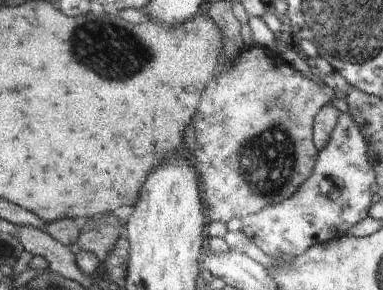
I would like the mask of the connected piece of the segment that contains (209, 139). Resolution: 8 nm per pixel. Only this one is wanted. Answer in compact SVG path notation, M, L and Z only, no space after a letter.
M259 47L259 48L252 48L251 50L242 50L242 54L238 56L238 58L235 58L234 62L227 63L226 59L222 58L222 63L224 63L227 66L226 72L220 76L219 74L214 80L209 81L207 85L206 92L203 93L202 100L200 101L200 114L196 114L196 122L192 122L192 126L194 126L194 132L195 132L195 142L197 143L197 149L193 152L193 154L196 156L196 162L194 162L194 166L196 166L196 172L201 179L202 186L203 186L203 202L206 206L205 212L207 213L208 220L209 221L220 221L223 223L227 223L229 220L232 220L232 218L242 218L246 217L248 214L254 214L255 212L258 212L264 208L264 206L272 205L274 202L282 202L283 200L286 200L286 198L290 198L294 196L296 192L303 186L303 182L308 180L308 177L311 176L311 174L314 172L315 168L315 162L318 160L318 148L315 146L314 142L314 122L315 117L318 116L318 112L320 109L323 108L324 104L330 103L330 100L332 100L334 96L334 91L330 87L324 85L324 88L320 86L320 83L314 82L314 80L310 80L306 76L302 75L299 71L296 71L293 67L291 67L288 63L286 63L285 59L279 55L276 52L271 52L268 49Z

